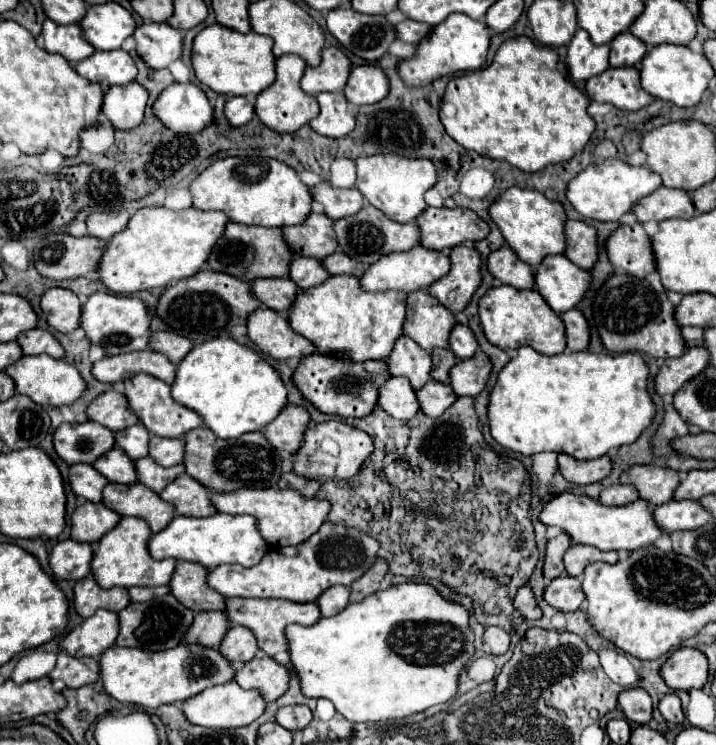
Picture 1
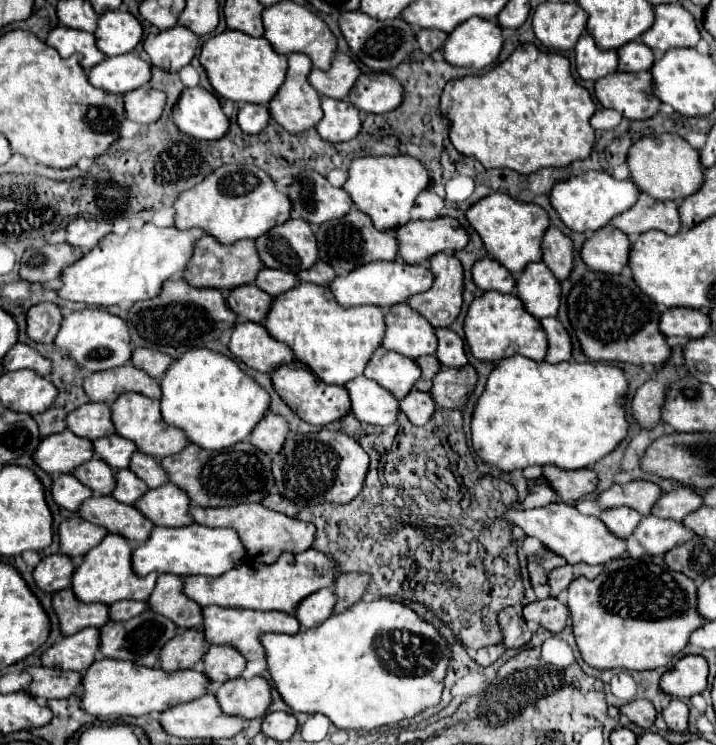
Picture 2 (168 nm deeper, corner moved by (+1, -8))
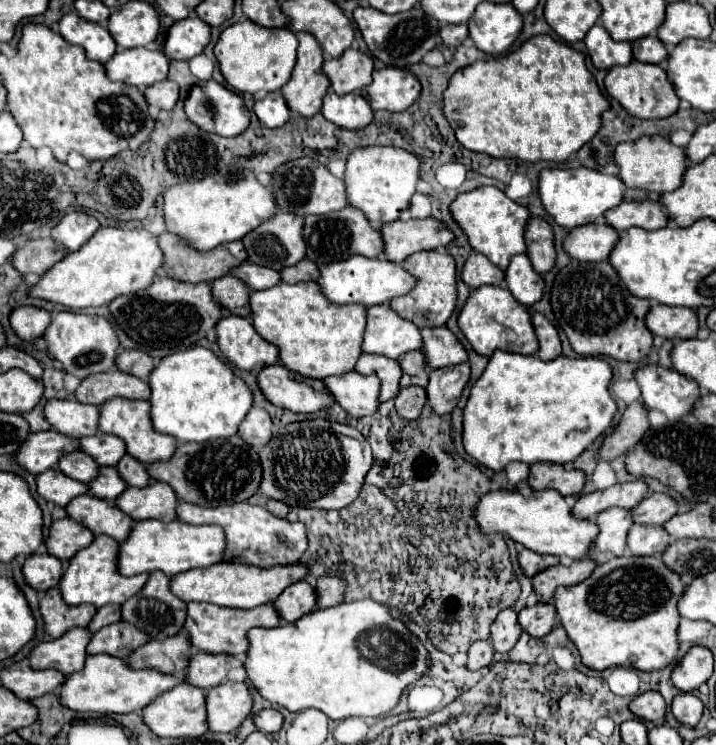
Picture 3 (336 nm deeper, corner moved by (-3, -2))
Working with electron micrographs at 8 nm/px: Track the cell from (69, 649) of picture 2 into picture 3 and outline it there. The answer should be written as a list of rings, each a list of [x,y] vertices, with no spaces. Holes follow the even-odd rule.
[[[72,628],[56,640],[40,642],[30,654],[30,666],[34,670],[54,668],[62,674],[74,674],[82,670],[86,662],[86,646],[90,636],[88,628]]]

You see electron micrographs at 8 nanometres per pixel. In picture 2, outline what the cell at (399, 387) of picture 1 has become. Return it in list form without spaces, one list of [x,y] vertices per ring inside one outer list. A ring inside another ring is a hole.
[[[358,376],[346,382],[346,390],[350,394],[350,410],[352,414],[366,424],[390,426],[398,416],[398,400],[390,396],[382,386],[374,380]]]

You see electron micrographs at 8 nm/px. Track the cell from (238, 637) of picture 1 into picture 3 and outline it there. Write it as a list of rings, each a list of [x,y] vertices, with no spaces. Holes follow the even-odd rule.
[[[194,650],[186,680],[198,688],[208,690],[222,684],[228,670],[238,666],[242,666],[242,662],[232,654],[202,654],[202,650]]]

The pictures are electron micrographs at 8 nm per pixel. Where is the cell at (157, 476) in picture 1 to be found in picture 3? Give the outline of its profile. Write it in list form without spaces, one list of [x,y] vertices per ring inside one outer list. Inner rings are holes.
[[[100,468],[96,480],[92,480],[90,484],[90,494],[102,498],[102,500],[116,500],[128,486],[122,482],[122,478],[118,478],[118,470],[114,468]]]

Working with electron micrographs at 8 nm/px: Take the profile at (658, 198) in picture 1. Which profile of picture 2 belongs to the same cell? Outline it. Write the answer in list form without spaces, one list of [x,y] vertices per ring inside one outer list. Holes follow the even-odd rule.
[[[640,194],[638,202],[630,210],[612,218],[612,224],[630,238],[646,230],[662,230],[666,234],[676,234],[680,230],[678,204],[670,200],[658,202],[652,196]]]

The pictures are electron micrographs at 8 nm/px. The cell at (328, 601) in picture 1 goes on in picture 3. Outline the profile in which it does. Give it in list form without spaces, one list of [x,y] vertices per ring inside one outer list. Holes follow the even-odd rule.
[[[306,580],[296,582],[288,586],[276,600],[274,600],[276,610],[286,622],[296,622],[298,618],[318,610],[318,594],[312,584]]]

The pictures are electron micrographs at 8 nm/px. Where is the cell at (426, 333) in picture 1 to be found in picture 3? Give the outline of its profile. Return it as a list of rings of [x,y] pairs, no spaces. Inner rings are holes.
[[[390,304],[370,306],[368,324],[364,332],[362,350],[370,354],[384,354],[388,358],[400,358],[410,350],[422,348],[422,334],[414,322],[398,318]]]

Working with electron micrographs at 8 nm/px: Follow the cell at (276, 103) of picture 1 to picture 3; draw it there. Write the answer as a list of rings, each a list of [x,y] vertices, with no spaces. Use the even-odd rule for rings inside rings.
[[[298,32],[298,60],[282,96],[292,112],[310,118],[322,110],[322,98],[328,92],[328,78],[322,74],[322,48],[308,32]]]

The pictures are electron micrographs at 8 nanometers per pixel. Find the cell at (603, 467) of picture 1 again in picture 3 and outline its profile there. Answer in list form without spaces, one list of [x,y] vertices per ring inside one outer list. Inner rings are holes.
[[[536,462],[530,466],[528,484],[534,490],[548,490],[554,488],[562,496],[568,494],[580,494],[586,484],[586,474],[578,468],[568,468],[562,464],[552,462]]]

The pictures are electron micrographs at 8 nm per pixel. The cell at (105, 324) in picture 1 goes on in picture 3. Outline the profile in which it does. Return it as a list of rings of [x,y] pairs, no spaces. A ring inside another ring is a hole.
[[[56,312],[44,338],[48,342],[50,356],[60,360],[64,370],[78,378],[86,378],[90,374],[106,372],[108,368],[114,368],[116,354],[120,348],[118,334],[116,334],[114,326],[104,316],[96,316],[96,314]]]

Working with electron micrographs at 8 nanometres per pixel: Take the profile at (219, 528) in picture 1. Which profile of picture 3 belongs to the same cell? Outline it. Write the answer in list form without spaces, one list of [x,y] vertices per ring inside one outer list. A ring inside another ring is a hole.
[[[140,520],[134,524],[128,540],[120,544],[118,570],[124,576],[154,570],[160,570],[168,576],[176,576],[192,568],[206,568],[218,564],[222,562],[224,552],[226,552],[226,534],[220,526],[194,526],[184,524],[182,520],[172,520],[168,524],[160,520]]]

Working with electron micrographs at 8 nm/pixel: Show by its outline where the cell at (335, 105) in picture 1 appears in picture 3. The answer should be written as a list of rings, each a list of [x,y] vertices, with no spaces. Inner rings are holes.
[[[328,92],[324,96],[322,114],[328,122],[346,130],[360,130],[372,122],[372,108],[360,94],[338,96]]]

